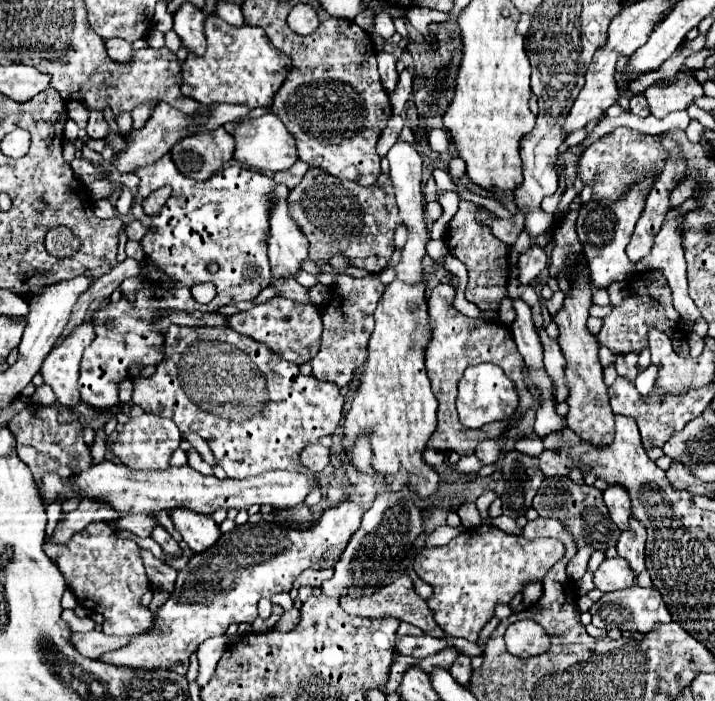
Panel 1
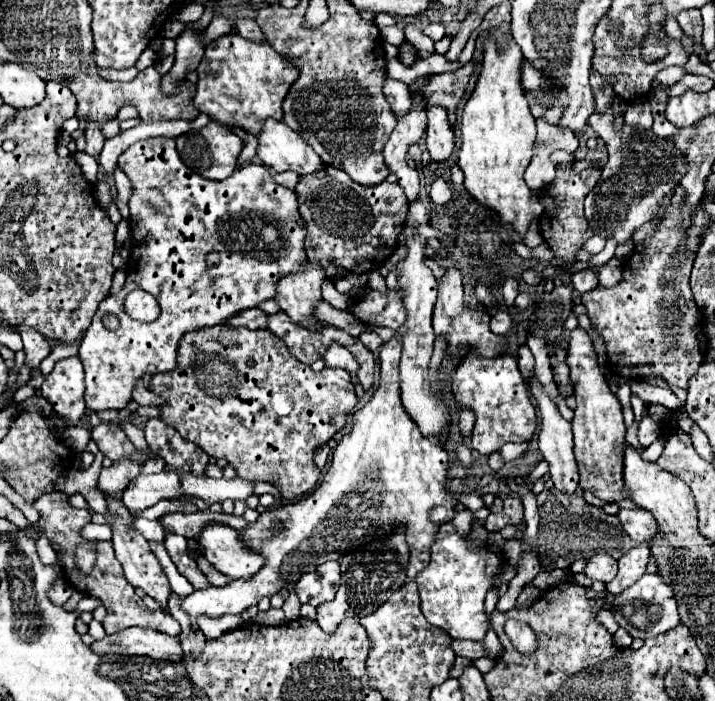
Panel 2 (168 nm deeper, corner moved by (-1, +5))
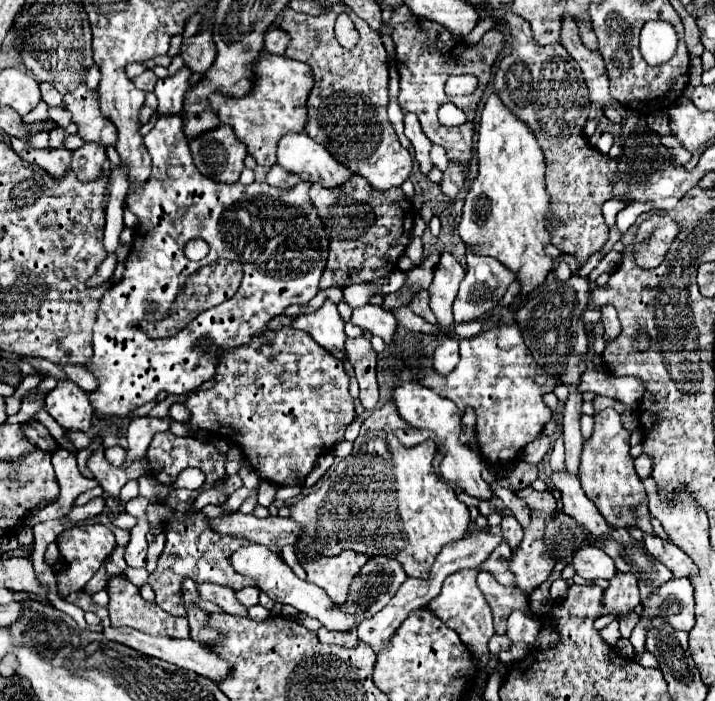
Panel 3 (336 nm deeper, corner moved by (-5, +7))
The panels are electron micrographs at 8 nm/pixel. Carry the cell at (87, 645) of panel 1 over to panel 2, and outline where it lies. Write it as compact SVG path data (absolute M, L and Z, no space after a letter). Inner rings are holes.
M127 628L117 634L105 636L91 644L97 654L123 654L123 656L149 656L155 660L181 662L183 650L175 636L167 636L149 628Z

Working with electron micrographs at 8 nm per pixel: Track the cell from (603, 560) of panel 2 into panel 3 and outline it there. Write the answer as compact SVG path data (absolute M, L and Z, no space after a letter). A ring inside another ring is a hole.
M595 546L579 548L579 552L575 552L573 566L575 566L575 572L579 576L583 576L583 578L605 578L605 580L611 580L617 574L613 558L607 556L603 550L595 548Z

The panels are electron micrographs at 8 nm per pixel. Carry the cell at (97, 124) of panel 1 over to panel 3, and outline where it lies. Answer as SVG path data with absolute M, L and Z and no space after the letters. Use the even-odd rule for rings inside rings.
M87 142L81 148L73 150L71 168L79 180L97 178L101 174L101 166L107 160L107 152L99 142Z

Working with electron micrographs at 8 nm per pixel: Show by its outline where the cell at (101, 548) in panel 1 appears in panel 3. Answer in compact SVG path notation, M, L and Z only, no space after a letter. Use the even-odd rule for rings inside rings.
M123 574L111 576L107 580L107 592L111 598L109 608L107 608L111 626L131 626L145 634L159 634L159 636L169 636L169 638L189 638L189 624L183 616L171 616L165 610L161 610L155 602L143 600L139 594L139 588Z

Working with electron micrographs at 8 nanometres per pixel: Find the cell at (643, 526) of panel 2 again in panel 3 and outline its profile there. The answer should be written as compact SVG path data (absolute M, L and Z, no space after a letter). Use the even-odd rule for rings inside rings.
M645 532L643 542L645 542L647 552L653 558L657 558L659 562L663 562L673 572L673 576L679 578L679 576L695 574L697 566L693 564L693 560L683 550L679 550L679 546L675 546L671 540L663 540L657 534L647 534Z

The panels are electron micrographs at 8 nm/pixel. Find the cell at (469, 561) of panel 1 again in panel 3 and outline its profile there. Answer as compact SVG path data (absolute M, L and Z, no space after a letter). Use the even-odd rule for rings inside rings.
M459 570L455 574L449 574L443 582L441 594L433 598L427 608L449 628L453 628L461 642L469 646L471 652L487 652L487 642L493 636L493 618L491 618L491 608L487 600L483 598L483 592L477 586L477 570Z

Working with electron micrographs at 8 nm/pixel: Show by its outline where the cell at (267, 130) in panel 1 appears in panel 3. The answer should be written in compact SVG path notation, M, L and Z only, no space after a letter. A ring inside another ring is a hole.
M303 132L281 136L277 144L277 164L287 172L297 174L301 180L319 182L325 188L339 186L347 176L351 176L343 164L331 158L323 146Z

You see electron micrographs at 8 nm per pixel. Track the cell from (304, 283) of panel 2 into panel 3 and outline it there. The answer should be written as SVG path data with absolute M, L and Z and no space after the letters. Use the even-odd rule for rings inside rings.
M329 298L317 310L291 318L291 326L311 334L311 338L319 346L327 348L335 358L345 358L343 354L343 344L347 338L343 332L345 320L341 318L337 304L331 302Z

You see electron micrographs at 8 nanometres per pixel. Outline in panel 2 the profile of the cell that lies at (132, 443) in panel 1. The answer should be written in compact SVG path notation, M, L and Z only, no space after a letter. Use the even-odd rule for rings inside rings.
M99 424L97 428L91 430L91 438L99 446L99 450L109 456L111 460L117 460L121 456L135 456L139 464L143 464L141 452L131 444L131 440L125 436L121 426L115 424Z

